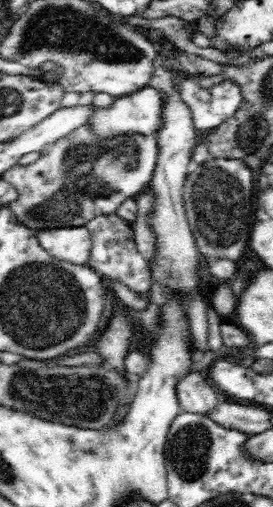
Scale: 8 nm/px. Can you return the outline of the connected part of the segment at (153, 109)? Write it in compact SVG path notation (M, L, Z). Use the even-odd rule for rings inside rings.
M149 85L116 98L112 108L97 107L97 113L87 123L101 138L115 138L125 133L151 135L158 130L161 108L162 95Z

